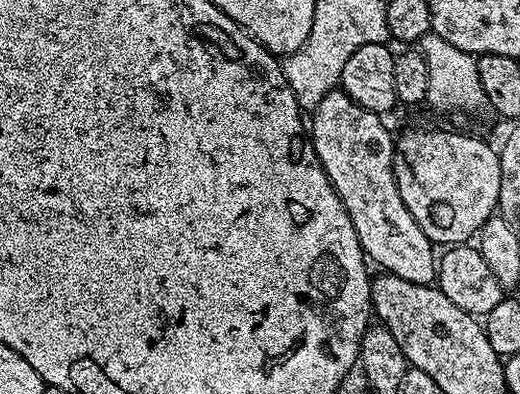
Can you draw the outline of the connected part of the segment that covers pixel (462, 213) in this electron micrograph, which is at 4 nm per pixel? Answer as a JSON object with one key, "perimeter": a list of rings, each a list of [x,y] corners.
{"perimeter":[[[408,130],[395,139],[392,148],[392,171],[398,184],[402,204],[410,208],[410,216],[418,220],[418,228],[434,244],[464,244],[479,235],[488,219],[497,213],[502,188],[502,168],[497,147],[472,134],[455,134],[448,130]]]}

